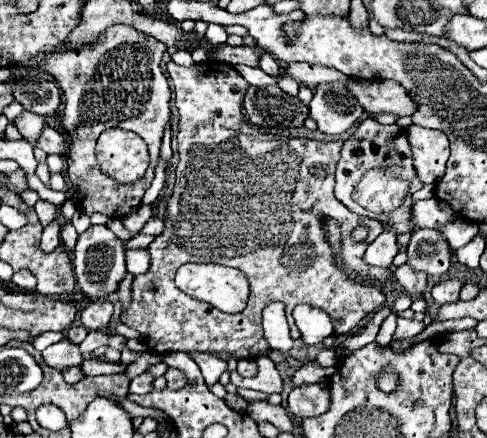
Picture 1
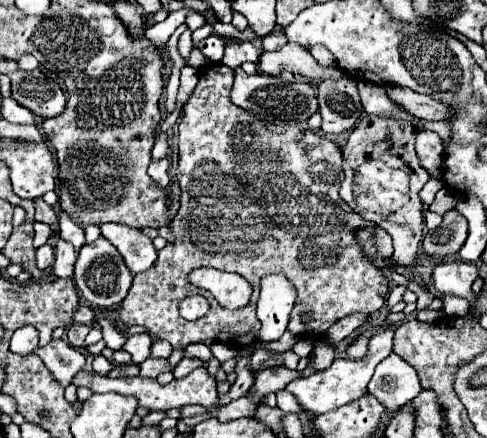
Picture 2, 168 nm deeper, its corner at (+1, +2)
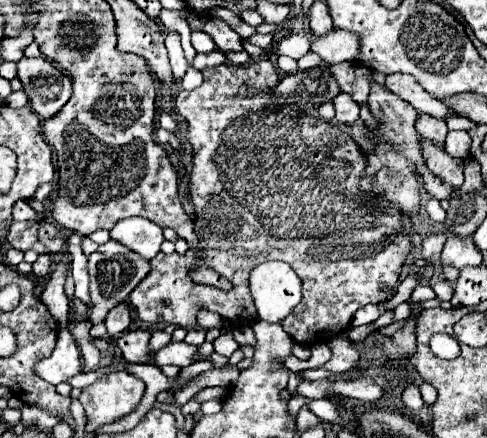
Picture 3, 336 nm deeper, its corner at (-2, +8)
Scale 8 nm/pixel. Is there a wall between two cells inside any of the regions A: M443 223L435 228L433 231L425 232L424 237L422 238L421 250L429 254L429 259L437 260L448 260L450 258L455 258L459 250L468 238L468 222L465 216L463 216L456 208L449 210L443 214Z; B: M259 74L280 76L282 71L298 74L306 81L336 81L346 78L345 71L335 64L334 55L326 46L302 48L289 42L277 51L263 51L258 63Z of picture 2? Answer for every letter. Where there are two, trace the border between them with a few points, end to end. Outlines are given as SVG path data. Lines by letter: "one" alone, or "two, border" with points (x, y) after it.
A: one
B: two, border (310, 49), (310, 53), (323, 65), (335, 64)

